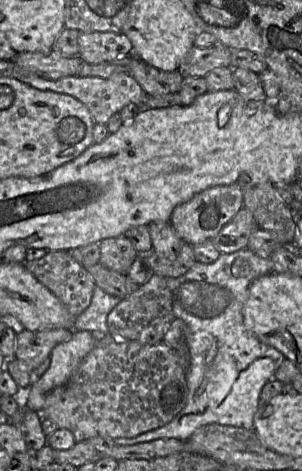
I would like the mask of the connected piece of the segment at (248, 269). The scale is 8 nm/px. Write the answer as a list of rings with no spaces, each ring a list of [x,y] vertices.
[[[245,248],[229,254],[222,253],[210,264],[195,261],[184,275],[166,278],[174,315],[183,320],[187,326],[189,364],[186,368],[186,404],[166,425],[133,438],[116,438],[115,445],[134,445],[169,438],[187,441],[200,427],[212,423],[247,430],[254,428],[254,414],[259,406],[261,390],[268,381],[274,379],[275,371],[285,360],[285,356],[274,347],[262,343],[247,330],[243,319],[243,307],[252,282],[272,271],[270,258],[261,258]]]

